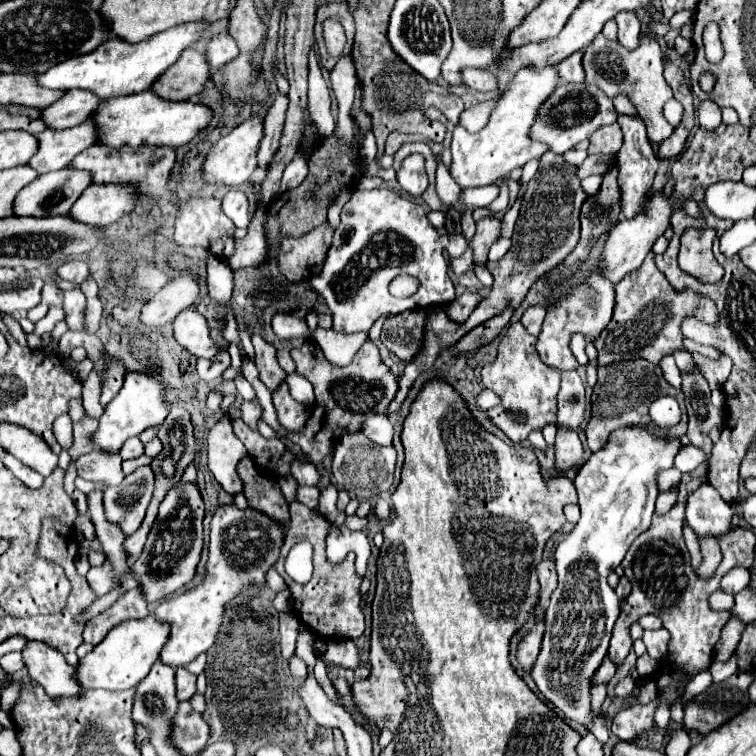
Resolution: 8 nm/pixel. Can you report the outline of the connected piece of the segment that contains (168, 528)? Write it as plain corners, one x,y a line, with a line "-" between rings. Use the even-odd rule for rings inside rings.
194,485
174,487
168,491
164,503
160,505
158,519
148,533
144,551
132,567
132,573
138,579
140,591
148,603
158,603
170,597
194,577
202,553
202,519
204,503

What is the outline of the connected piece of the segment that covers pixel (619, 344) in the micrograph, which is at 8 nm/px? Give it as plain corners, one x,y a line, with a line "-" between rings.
654,253
644,259
640,269
632,271
628,279
622,279
616,285
616,305
614,315
608,327
594,339
594,347
598,349
598,365
616,363
620,359
648,359
650,363
660,363
664,355
682,349
682,319
694,311
700,321
716,323
716,305
708,303
708,299
700,295
688,295
672,291
672,285
654,265

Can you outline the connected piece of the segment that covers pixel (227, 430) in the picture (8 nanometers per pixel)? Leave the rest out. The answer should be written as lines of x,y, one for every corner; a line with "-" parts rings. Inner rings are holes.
224,417
208,433
208,469
228,495
242,493
242,481
236,471
238,463
248,455
242,441
234,435
230,417

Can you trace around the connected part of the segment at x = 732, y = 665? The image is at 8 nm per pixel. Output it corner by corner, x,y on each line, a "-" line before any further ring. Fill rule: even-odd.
736,651
732,653
732,657
726,663
714,663
710,667
710,673
714,677
714,683
720,683
724,679
728,679
732,673
738,671
738,663
736,663

